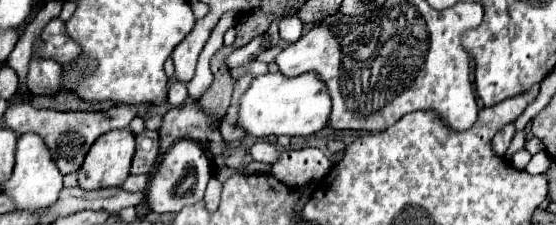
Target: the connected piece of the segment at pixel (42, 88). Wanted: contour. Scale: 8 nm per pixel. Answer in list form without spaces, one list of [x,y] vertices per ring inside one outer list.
[[[37,34],[33,44],[33,54],[27,66],[26,85],[33,95],[54,96],[61,90],[61,64],[51,58],[43,58],[39,54],[39,48],[41,34]]]

